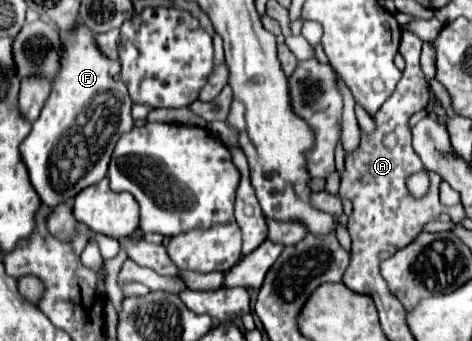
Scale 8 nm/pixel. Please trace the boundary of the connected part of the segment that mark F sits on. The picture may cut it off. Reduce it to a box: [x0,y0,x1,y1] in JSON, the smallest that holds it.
[19,23,133,207]

